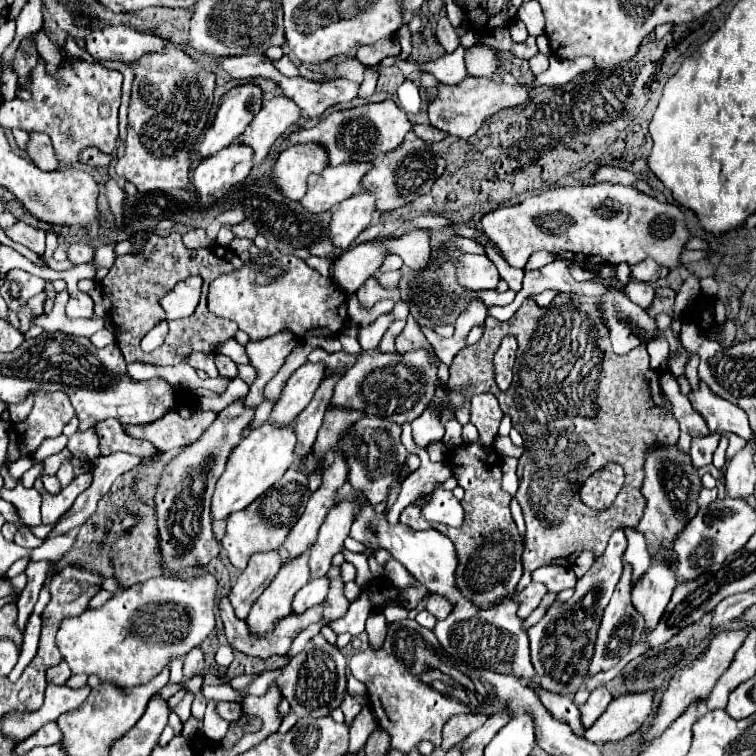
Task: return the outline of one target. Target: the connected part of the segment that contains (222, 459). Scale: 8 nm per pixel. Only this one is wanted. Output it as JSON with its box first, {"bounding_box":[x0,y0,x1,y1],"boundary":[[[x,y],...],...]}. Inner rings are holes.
{"bounding_box":[154,400,254,576],"boundary":[[[242,400],[226,406],[218,420],[190,446],[186,446],[174,460],[170,460],[162,472],[154,502],[156,502],[156,520],[160,536],[160,562],[166,576],[178,576],[186,566],[206,568],[214,556],[220,552],[220,544],[212,536],[212,518],[208,514],[208,502],[214,490],[216,480],[224,472],[230,452],[244,438],[244,430],[254,420],[254,408],[246,408]],[[200,498],[200,502],[194,502]]]}

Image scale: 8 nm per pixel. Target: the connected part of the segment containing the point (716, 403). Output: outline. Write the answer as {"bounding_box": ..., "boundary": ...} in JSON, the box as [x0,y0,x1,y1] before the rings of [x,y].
{"bounding_box":[688,380,750,440],"boundary":[[[702,380],[698,384],[698,390],[692,390],[688,394],[688,400],[694,406],[694,410],[704,416],[710,432],[714,432],[716,428],[722,428],[722,430],[738,434],[744,440],[750,438],[748,416],[744,414],[744,410],[740,410],[738,406],[732,406],[728,400],[716,396]]]}

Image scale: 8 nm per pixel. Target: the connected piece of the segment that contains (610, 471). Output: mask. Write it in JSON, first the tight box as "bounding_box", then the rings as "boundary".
{"bounding_box":[580,466,624,510],"boundary":[[[606,466],[604,470],[594,472],[582,484],[580,498],[588,508],[606,510],[614,502],[622,484],[624,484],[624,470],[620,470],[620,466]]]}

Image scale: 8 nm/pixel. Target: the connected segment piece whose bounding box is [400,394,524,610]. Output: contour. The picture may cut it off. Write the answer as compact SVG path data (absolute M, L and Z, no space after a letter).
M494 394L472 396L470 398L470 422L478 428L480 440L474 444L460 444L452 452L446 454L446 462L450 464L452 474L458 480L458 486L464 488L462 508L466 512L466 518L460 528L450 528L444 524L434 524L434 522L424 520L418 506L408 506L400 514L402 524L408 524L416 530L434 528L446 534L454 542L456 558L458 558L456 586L480 610L488 610L504 602L504 598L508 598L510 594L514 594L514 588L522 576L522 566L520 566L520 550L524 548L522 536L518 534L518 528L510 516L512 498L500 490L502 478L500 458L496 450L492 448L494 438L498 436L500 420L502 420L502 410Z

